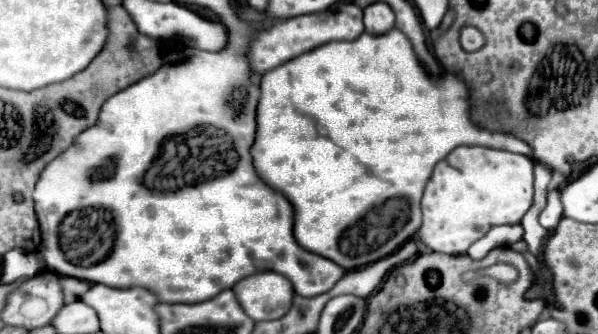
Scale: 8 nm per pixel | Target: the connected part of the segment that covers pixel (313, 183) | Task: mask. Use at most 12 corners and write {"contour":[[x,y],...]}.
{"contour":[[400,30],[260,82],[252,158],[344,270],[420,228],[470,118]]}

